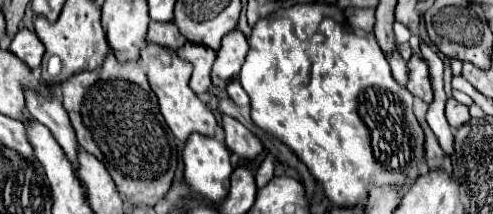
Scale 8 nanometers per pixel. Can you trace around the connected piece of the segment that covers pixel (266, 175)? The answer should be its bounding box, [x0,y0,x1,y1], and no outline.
[256,153,276,187]

